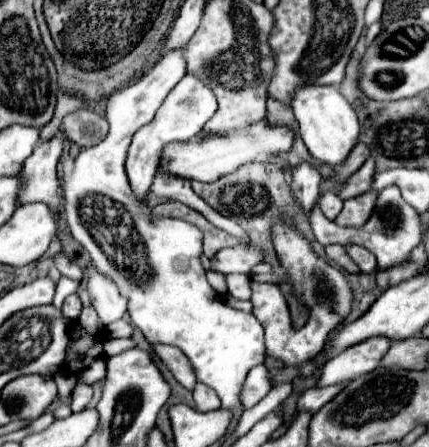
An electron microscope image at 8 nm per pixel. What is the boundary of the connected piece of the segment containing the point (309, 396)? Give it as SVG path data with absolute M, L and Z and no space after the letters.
M324 386L324 388L308 388L306 392L302 392L302 396L298 398L298 412L302 410L320 410L324 404L328 404L330 400L336 398L338 392L342 392L344 386Z

